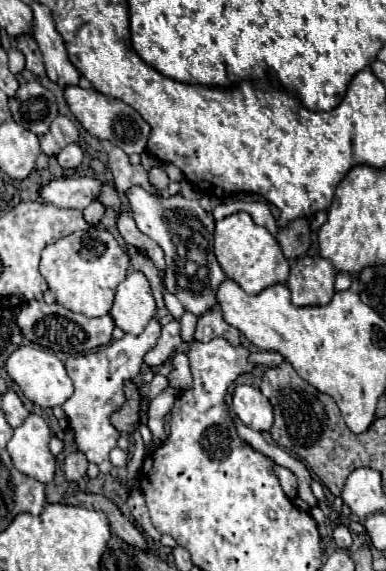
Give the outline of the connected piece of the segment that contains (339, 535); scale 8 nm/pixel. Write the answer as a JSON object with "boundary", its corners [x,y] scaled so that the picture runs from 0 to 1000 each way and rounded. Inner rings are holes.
{"boundary":[[[886,918],[870,921],[865,925],[865,949],[876,953],[876,960],[902,963],[912,956],[912,935],[907,935],[907,928],[896,921],[886,921]]]}

